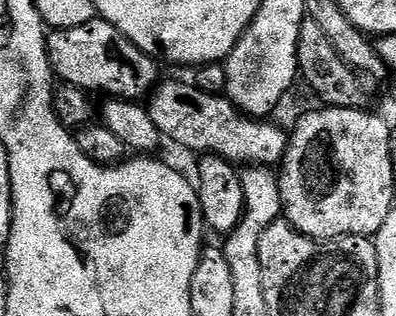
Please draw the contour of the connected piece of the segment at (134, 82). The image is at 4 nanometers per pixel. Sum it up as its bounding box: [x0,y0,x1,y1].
[46,17,160,101]

